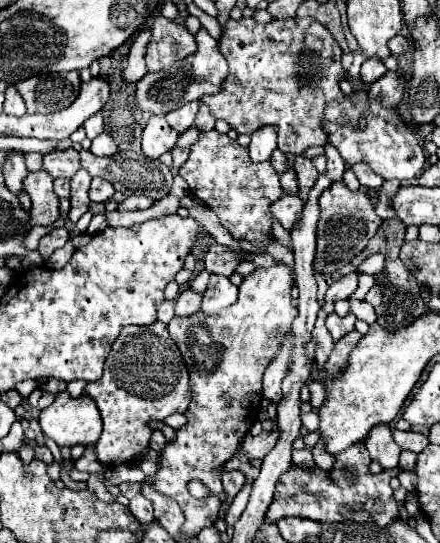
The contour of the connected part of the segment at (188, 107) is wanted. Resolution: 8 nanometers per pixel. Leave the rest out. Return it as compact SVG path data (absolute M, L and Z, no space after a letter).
M199 101L185 103L183 107L179 107L179 109L171 111L171 113L167 113L167 123L169 123L175 131L183 133L185 129L189 129L189 127L193 125L193 119L195 119L197 109L199 109Z

